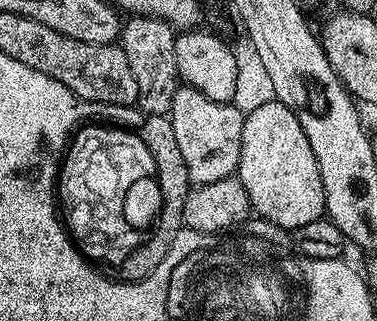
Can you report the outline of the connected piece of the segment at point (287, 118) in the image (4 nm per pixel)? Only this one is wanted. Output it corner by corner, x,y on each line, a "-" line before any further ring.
269,99
247,110
238,176
246,187
246,195
250,195
253,210
278,227
295,231
325,216
322,175
318,171
318,159
314,159
314,150
310,148
310,139
306,139
298,115
278,100

